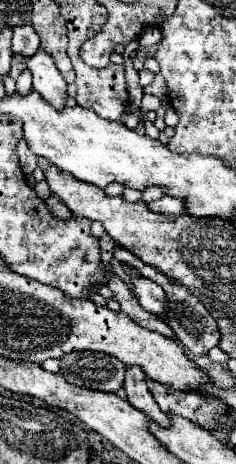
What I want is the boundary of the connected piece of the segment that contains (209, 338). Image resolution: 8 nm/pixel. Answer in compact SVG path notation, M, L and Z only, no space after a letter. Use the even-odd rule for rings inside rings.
M150 266L152 270L146 270L144 274L154 280L164 292L166 292L166 308L164 308L164 318L166 318L166 324L170 324L170 328L176 332L178 340L194 354L198 356L204 356L208 354L208 350L212 350L214 346L218 346L220 342L220 330L218 330L218 324L216 320L210 316L210 312L204 308L204 304L188 290L184 288L178 280L174 278L168 278L164 276L162 272L158 272L154 266Z

